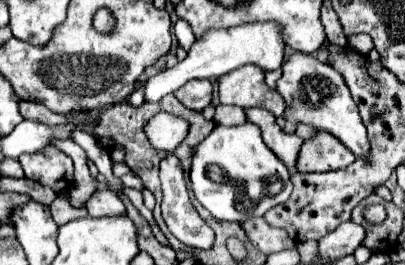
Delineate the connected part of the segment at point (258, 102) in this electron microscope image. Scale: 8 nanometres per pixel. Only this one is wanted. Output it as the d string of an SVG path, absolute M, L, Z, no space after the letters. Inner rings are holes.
M254 64L232 70L220 78L220 102L240 108L266 108L275 117L286 108L282 96L264 82L264 70Z

